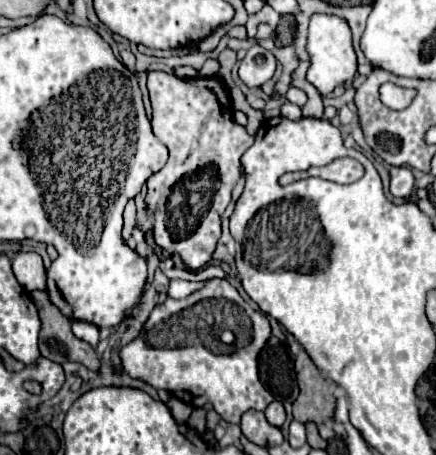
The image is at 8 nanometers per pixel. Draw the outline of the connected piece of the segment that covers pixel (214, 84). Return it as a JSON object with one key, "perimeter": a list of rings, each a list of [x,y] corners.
{"perimeter":[[[149,72],[147,74],[147,88],[149,88],[149,96],[151,96],[151,106],[153,106],[153,120],[151,120],[151,126],[153,126],[153,134],[169,148],[169,160],[167,164],[155,172],[149,180],[147,180],[147,198],[145,198],[145,204],[149,210],[153,210],[153,238],[155,238],[155,244],[161,246],[163,250],[171,252],[171,254],[179,254],[183,264],[189,268],[189,270],[201,270],[209,260],[211,260],[211,254],[215,252],[215,246],[217,246],[217,240],[221,238],[221,214],[225,212],[225,208],[229,206],[231,202],[231,192],[233,192],[233,186],[237,184],[239,176],[241,176],[241,154],[251,146],[251,140],[253,136],[247,134],[247,130],[239,124],[233,122],[233,108],[229,106],[229,94],[227,90],[223,88],[223,82],[217,80],[217,78],[177,78],[173,74],[165,74],[165,72]]]}

